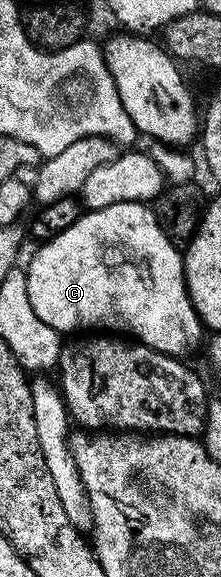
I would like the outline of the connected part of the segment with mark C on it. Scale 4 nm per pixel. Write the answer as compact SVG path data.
M136 200L116 202L112 206L104 206L95 212L87 211L85 214L79 215L78 221L75 224L68 226L62 232L53 233L49 239L50 241L31 258L30 265L24 268L27 278L28 300L32 304L32 310L36 312L36 316L40 318L41 322L54 327L61 334L74 332L77 328L86 328L82 330L98 330L101 329L98 327L103 324L106 327L103 329L109 330L111 333L125 334L127 337L133 338L137 343L147 344L152 350L163 352L165 356L176 356L179 358L185 357L185 352L192 351L198 343L199 345L203 343L204 334L202 336L202 332L204 333L204 325L198 318L198 311L194 309L193 302L190 301L190 295L186 289L186 276L182 273L183 253L179 251L174 241L168 239L164 234L164 230L160 230L160 226L154 217L153 207Z

